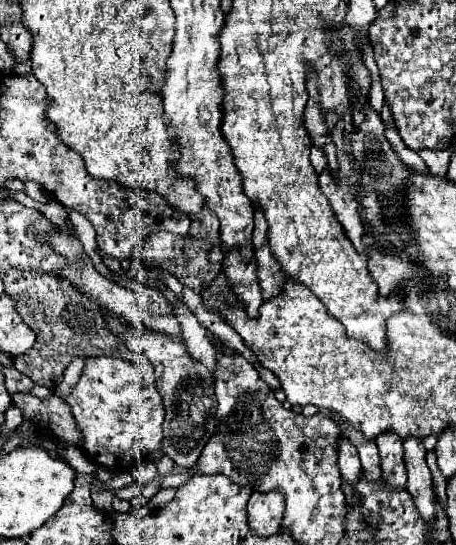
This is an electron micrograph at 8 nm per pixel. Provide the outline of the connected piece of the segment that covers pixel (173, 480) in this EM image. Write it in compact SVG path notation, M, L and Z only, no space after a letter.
M190 472L190 474L168 474L168 476L160 482L160 488L178 488L180 482L186 482L192 474L194 474L194 472Z

